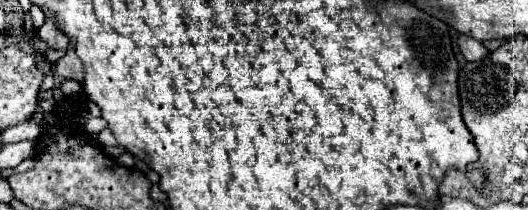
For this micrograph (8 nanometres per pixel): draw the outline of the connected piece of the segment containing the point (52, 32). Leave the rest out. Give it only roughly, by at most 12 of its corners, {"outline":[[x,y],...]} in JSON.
{"outline":[[46,17],[38,31],[42,41],[56,49],[46,53],[54,65],[64,57],[70,39],[58,29],[54,17]]}

